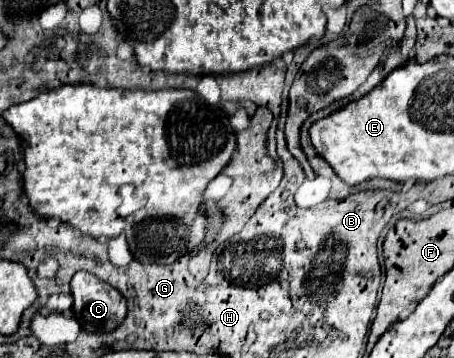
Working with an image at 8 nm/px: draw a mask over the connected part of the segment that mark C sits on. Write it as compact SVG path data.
M77 271L71 279L73 313L83 331L109 333L127 317L125 297L111 285L87 271Z

